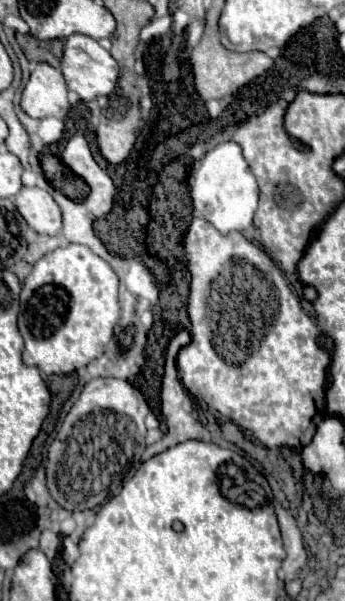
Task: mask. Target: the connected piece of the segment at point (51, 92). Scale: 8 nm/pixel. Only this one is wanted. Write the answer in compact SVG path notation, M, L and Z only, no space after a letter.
M41 62L31 72L31 78L23 90L21 108L31 118L65 118L69 112L69 100L61 70Z

